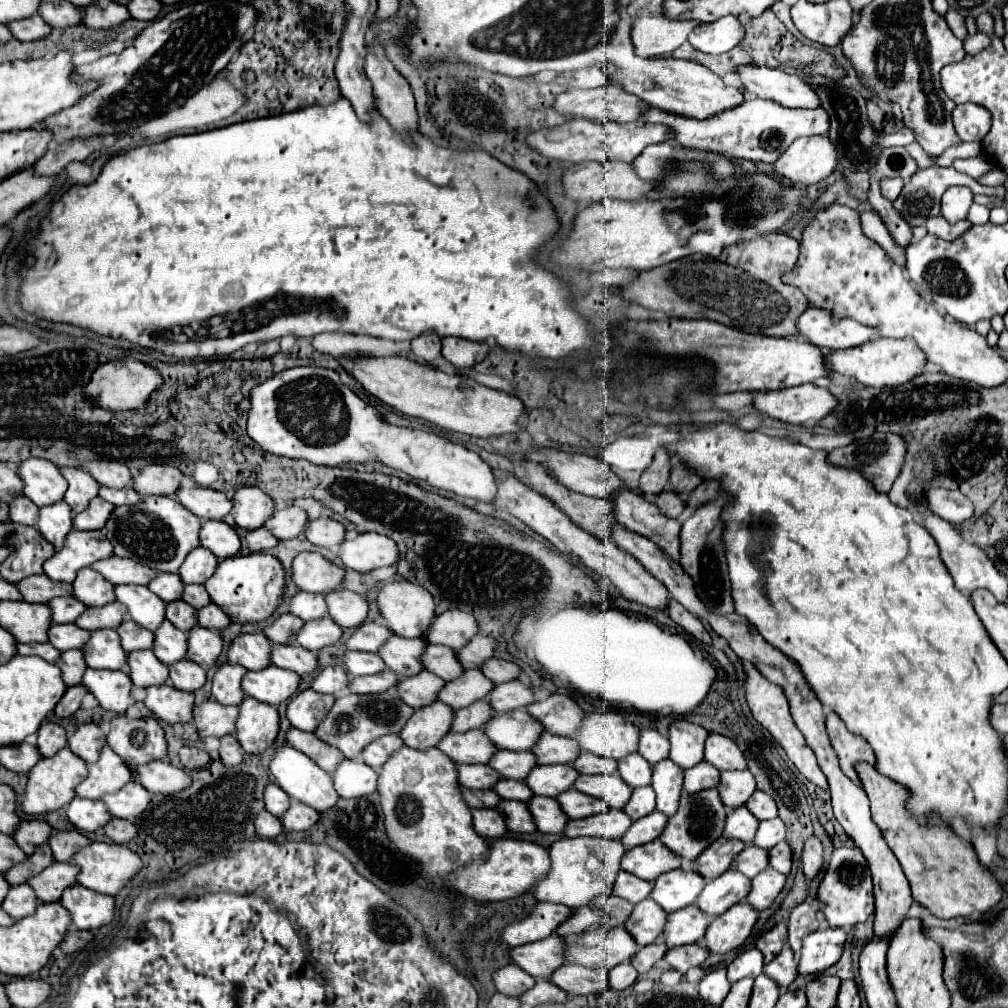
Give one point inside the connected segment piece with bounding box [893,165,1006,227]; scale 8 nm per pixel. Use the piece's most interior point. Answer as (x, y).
(920, 199)

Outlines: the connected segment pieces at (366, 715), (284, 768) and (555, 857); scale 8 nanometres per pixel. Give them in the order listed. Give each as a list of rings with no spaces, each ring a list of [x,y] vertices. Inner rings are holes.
[[[389,689],[379,695],[343,695],[335,701],[331,713],[327,719],[319,725],[319,731],[315,735],[343,751],[347,759],[357,759],[361,751],[375,739],[387,735],[387,733],[399,733],[407,719],[413,715],[413,707],[405,705],[395,689]]]
[[[293,747],[277,749],[269,767],[271,767],[271,773],[275,775],[277,783],[281,785],[281,789],[287,791],[291,799],[303,801],[305,805],[317,809],[319,813],[331,809],[337,803],[337,799],[339,799],[337,791],[333,789],[333,777],[327,771],[323,771],[315,761],[311,761],[305,753],[299,753]]]
[[[563,837],[555,841],[549,849],[551,855],[551,871],[539,885],[535,885],[533,895],[537,901],[551,901],[551,903],[563,903],[571,909],[589,905],[593,897],[607,897],[611,895],[613,883],[617,873],[621,871],[621,859],[627,853],[627,849],[621,845],[621,841],[613,841],[613,865],[607,857],[605,841],[599,837]]]

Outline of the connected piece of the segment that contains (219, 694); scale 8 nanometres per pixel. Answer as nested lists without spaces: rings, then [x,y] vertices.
[[[223,665],[213,677],[213,697],[223,705],[241,705],[245,693],[241,689],[241,681],[247,669],[239,665]]]

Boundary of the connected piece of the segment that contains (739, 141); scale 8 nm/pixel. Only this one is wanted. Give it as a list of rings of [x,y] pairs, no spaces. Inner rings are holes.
[[[747,99],[743,105],[735,105],[733,109],[721,111],[707,119],[691,119],[677,113],[669,113],[663,109],[647,109],[641,115],[643,123],[663,123],[671,127],[675,133],[675,141],[683,147],[695,149],[713,149],[727,157],[741,157],[759,163],[775,163],[779,155],[803,135],[817,135],[829,129],[825,109],[787,109],[775,101],[765,99]]]

